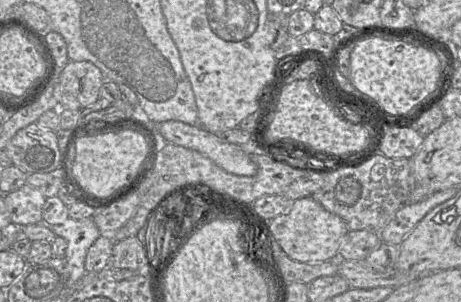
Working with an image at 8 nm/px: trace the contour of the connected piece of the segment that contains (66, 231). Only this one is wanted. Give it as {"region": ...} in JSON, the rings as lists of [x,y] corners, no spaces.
{"region":[[[69,217],[63,224],[60,224],[60,225],[52,225],[44,222],[42,219],[42,223],[36,223],[36,224],[43,224],[47,228],[49,228],[51,231],[53,231],[56,236],[60,236],[67,241],[68,245],[67,245],[67,250],[65,252],[65,262],[67,263],[68,270],[69,270],[68,286],[73,285],[78,279],[80,279],[85,274],[86,272],[85,259],[86,259],[87,251],[91,247],[91,245],[95,242],[95,240],[100,236],[100,231],[96,226],[93,218],[88,217],[85,219],[75,220]]]}

